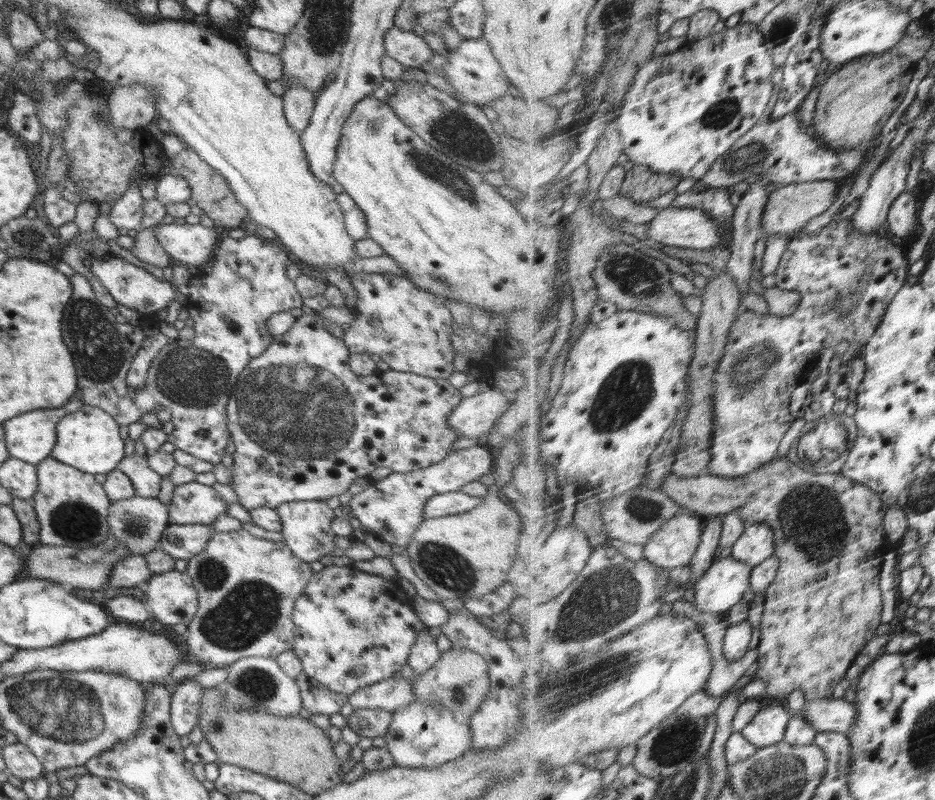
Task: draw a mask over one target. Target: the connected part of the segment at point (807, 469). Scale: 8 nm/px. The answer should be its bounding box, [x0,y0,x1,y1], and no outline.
[661,458,895,701]

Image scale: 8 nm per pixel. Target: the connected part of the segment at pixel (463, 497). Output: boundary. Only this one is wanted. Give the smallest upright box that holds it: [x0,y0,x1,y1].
[423,492,482,519]

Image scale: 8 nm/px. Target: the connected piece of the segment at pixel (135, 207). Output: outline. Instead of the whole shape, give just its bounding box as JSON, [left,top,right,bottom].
[107,182,144,230]

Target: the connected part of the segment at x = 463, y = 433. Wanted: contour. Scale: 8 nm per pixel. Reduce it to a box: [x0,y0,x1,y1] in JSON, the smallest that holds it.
[447,389,512,439]

